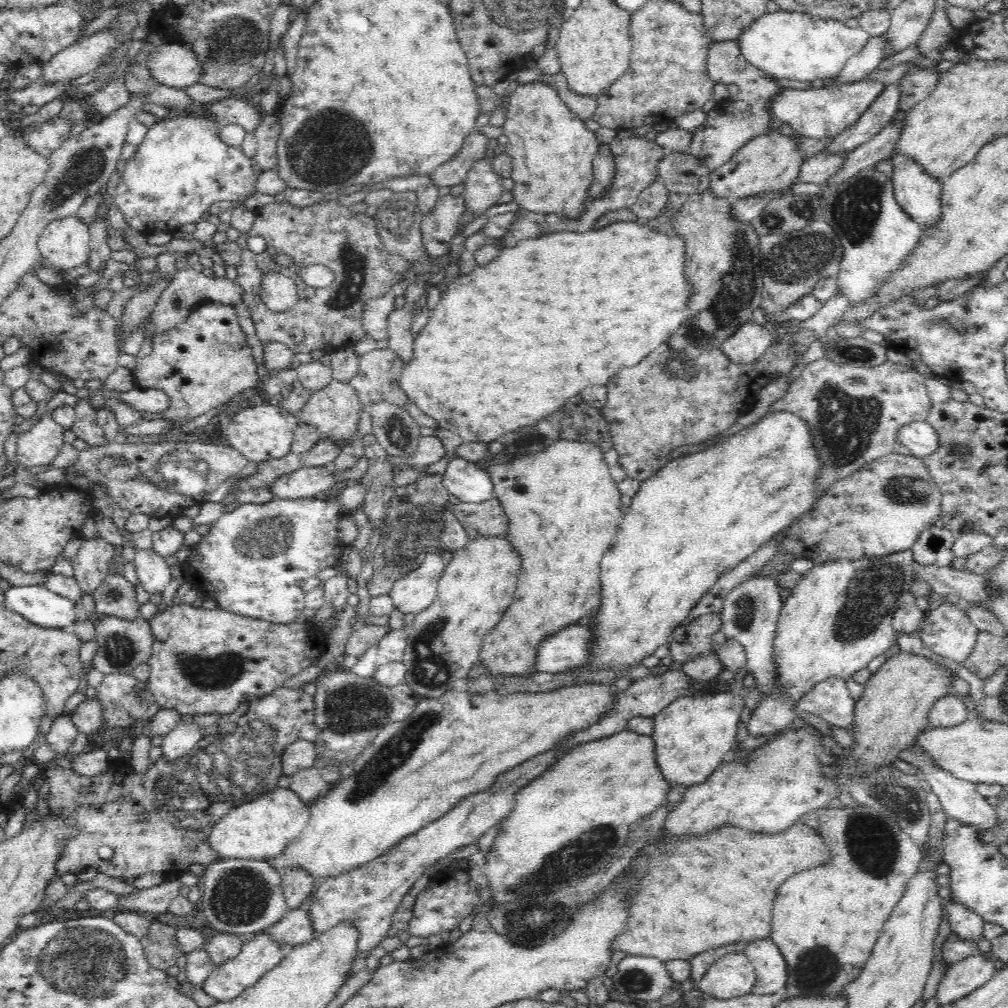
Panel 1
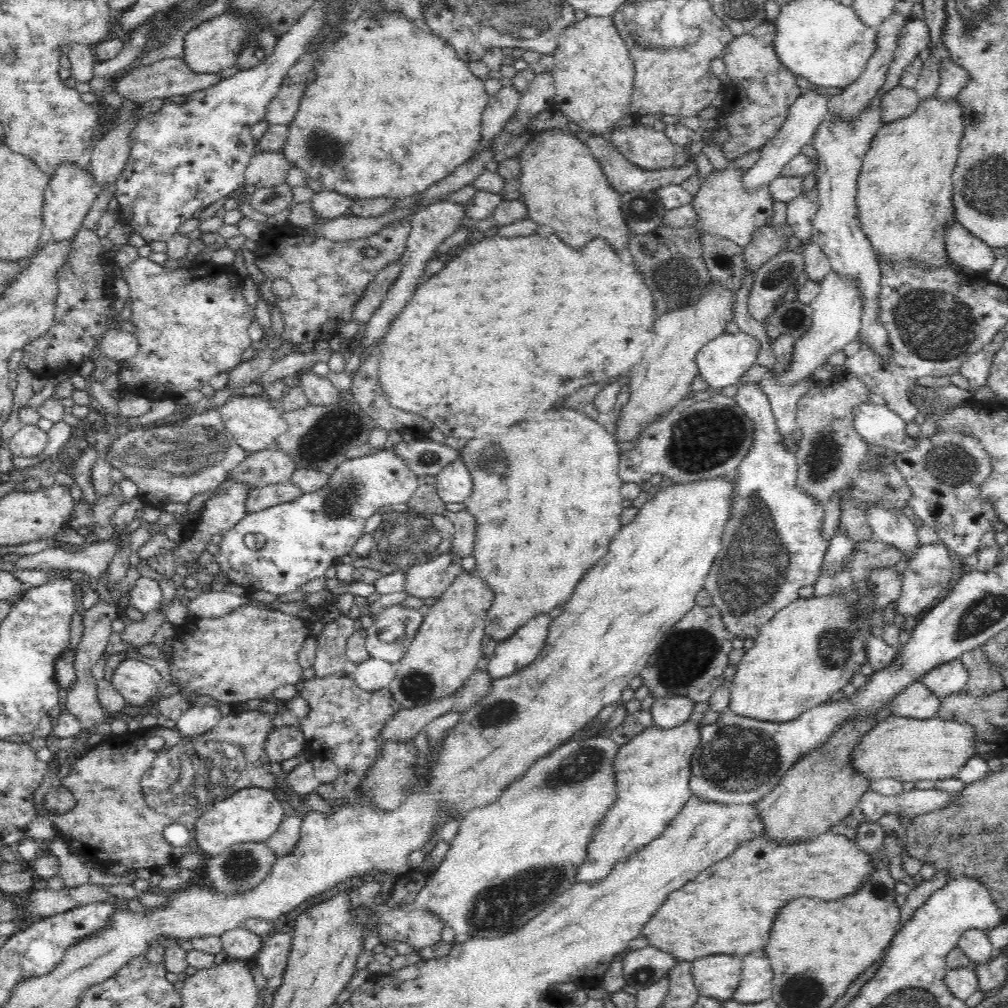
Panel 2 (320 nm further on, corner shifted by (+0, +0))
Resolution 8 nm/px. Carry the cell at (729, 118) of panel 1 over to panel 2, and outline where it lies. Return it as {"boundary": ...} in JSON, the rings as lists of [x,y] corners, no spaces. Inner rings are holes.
{"boundary":[[[768,22],[757,26],[748,34],[735,36],[723,50],[722,57],[726,63],[726,72],[731,78],[731,84],[723,91],[725,98],[718,112],[727,113],[725,127],[731,132],[731,139],[720,147],[729,160],[734,160],[746,152],[758,151],[762,148],[782,128],[792,104],[804,92],[796,83],[794,74],[782,64],[774,46],[775,38],[775,23]]]}

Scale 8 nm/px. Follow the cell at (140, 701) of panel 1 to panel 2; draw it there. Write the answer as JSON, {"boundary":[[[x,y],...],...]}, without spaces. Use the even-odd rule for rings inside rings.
{"boundary":[[[137,659],[122,661],[113,675],[111,684],[120,692],[129,706],[143,706],[155,692],[158,696],[161,689],[160,672]]]}

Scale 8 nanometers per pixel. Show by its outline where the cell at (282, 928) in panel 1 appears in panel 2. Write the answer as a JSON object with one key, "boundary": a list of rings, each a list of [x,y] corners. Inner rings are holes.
{"boundary":[[[272,933],[264,940],[256,962],[261,967],[266,994],[274,994],[283,982],[284,970],[290,957],[292,936],[289,933]]]}

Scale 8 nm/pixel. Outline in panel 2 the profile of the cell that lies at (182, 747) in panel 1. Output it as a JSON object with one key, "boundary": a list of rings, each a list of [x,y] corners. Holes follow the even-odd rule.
{"boundary":[[[195,706],[186,710],[175,722],[174,728],[182,736],[192,737],[210,731],[220,721],[223,715],[218,706]]]}

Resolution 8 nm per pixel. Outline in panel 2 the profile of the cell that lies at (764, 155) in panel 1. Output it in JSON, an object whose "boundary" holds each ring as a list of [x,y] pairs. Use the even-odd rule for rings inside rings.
{"boundary":[[[730,163],[726,170],[721,173],[712,172],[701,183],[701,188],[691,203],[697,215],[697,222],[692,228],[695,228],[700,236],[702,233],[720,236],[745,249],[761,229],[769,226],[774,212],[772,208],[774,200],[769,194],[767,186],[762,186],[760,190],[754,192],[746,191],[742,184],[744,171]]]}

